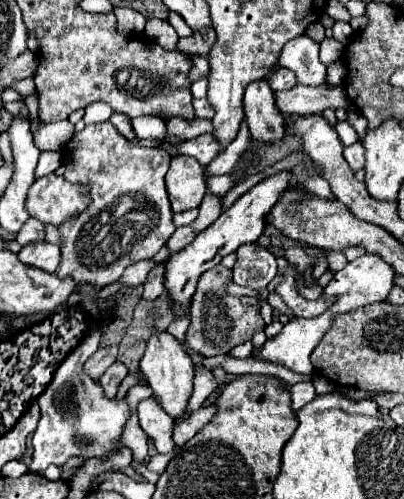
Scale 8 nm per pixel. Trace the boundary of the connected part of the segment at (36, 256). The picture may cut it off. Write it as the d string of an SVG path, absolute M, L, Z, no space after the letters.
M39 242L39 244L27 244L17 256L27 266L35 266L49 274L55 274L60 263L61 252L59 246L55 244Z

